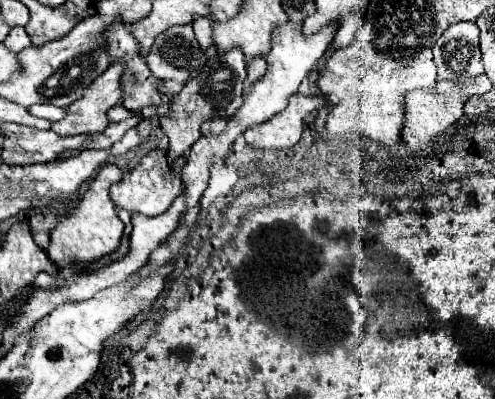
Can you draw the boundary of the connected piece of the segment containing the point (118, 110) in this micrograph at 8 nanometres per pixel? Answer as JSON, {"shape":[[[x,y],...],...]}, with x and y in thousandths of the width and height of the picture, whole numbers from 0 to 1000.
{"shape":[[[246,261],[242,266],[230,266],[226,276],[218,276],[218,296],[226,301],[226,306],[246,306],[246,301],[259,301],[259,296],[267,296],[271,286],[263,281],[263,276],[255,276]]]}

